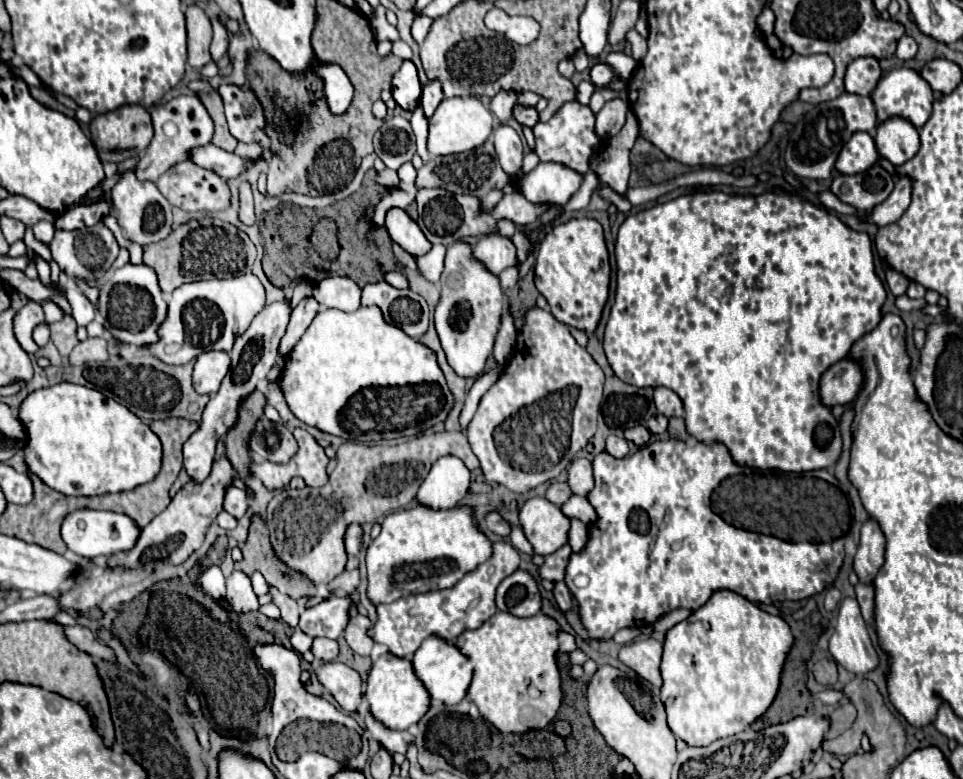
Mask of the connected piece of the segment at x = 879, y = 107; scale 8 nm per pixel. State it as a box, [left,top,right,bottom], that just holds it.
[870,67,934,129]

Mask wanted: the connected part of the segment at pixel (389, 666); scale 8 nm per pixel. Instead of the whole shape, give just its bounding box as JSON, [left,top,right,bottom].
[364,655,430,729]

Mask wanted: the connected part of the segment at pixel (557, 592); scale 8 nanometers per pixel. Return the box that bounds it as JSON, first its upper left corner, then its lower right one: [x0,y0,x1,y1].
[552,581,572,611]

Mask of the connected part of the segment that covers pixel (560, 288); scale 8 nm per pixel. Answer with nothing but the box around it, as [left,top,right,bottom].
[534,219,610,333]

